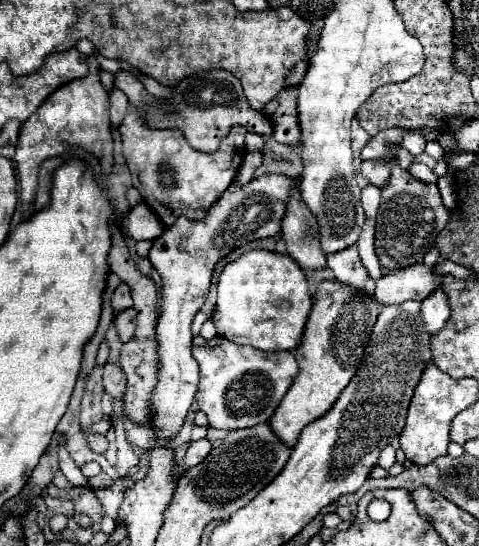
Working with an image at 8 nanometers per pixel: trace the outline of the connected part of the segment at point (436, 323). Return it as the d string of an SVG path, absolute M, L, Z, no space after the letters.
M437 290L435 294L423 300L423 322L429 332L433 334L439 332L445 326L445 322L449 320L449 314L451 314L451 306L443 290Z

